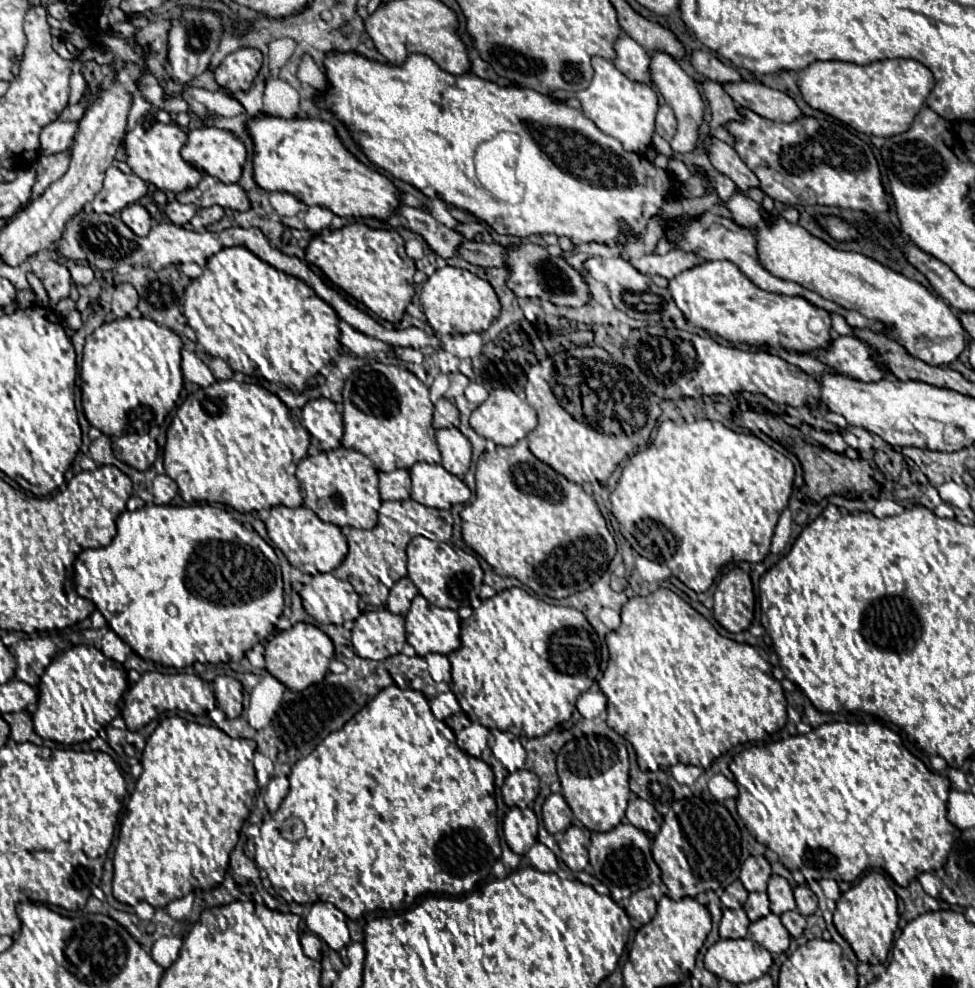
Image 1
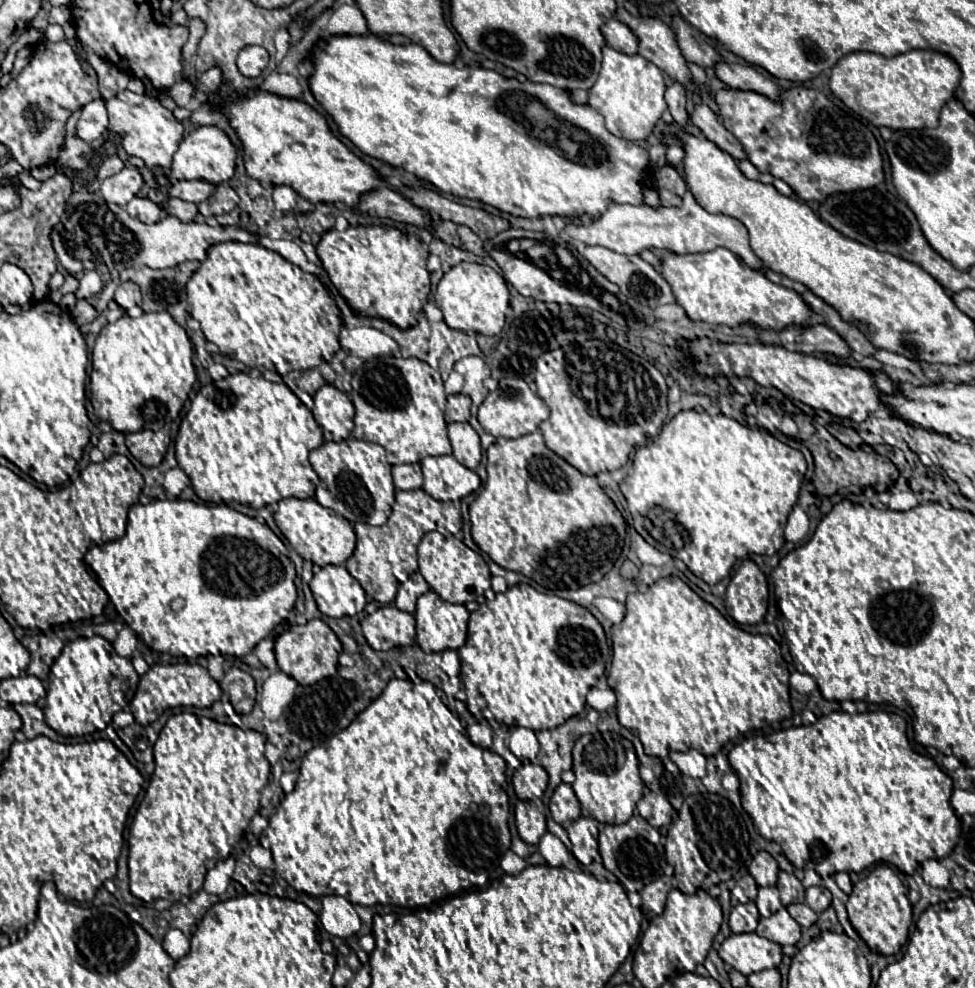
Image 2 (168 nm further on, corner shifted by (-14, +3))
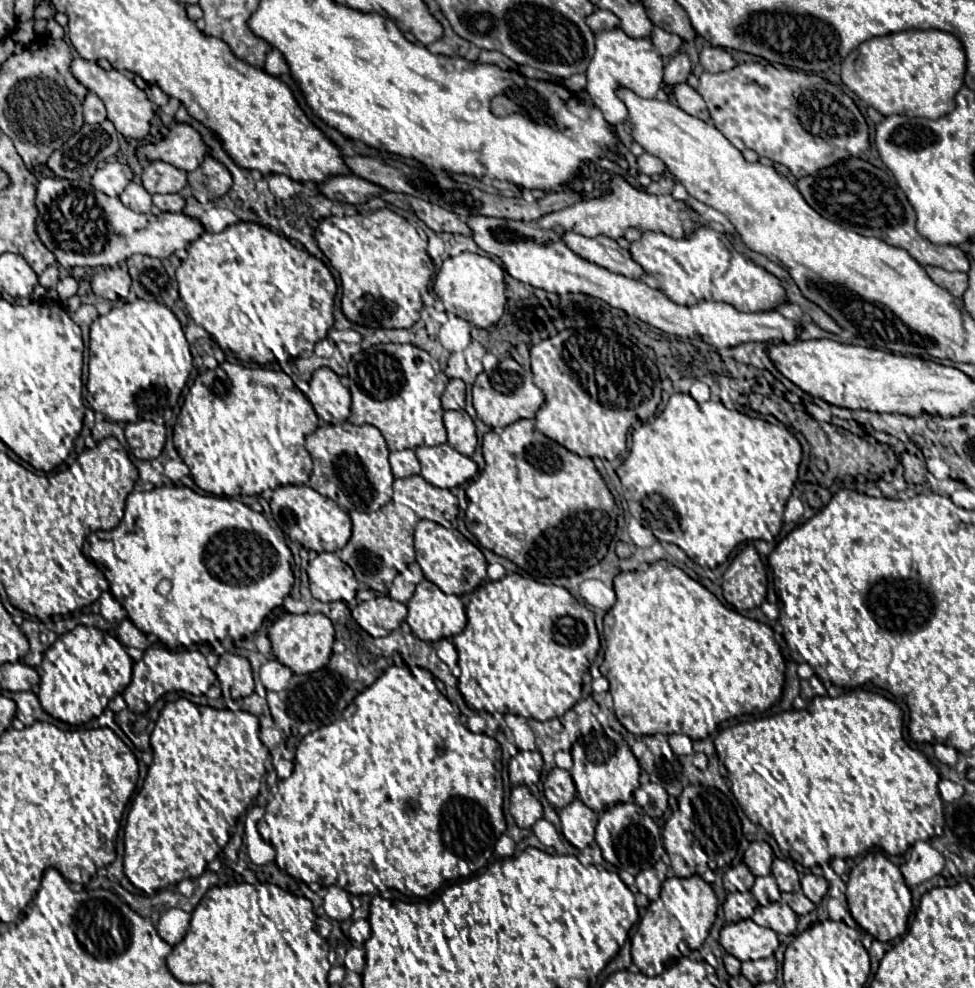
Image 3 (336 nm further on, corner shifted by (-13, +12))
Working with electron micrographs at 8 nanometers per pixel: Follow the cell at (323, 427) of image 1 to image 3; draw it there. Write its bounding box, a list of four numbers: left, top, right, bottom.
[307,368,351,424]

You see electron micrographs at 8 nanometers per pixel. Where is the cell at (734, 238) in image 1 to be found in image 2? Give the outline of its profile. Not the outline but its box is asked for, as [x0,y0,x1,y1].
[562,191,762,269]

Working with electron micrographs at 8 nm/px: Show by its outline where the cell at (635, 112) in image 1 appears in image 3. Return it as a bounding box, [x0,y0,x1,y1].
[587,28,663,126]

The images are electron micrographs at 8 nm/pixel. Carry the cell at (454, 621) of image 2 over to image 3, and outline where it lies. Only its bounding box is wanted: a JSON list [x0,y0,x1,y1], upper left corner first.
[407,580,467,642]

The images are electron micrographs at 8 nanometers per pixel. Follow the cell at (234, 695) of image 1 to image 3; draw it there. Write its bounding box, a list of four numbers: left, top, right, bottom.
[215,654,253,700]

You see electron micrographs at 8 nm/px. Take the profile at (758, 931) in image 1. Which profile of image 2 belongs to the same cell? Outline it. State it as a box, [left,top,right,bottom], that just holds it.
[756,907,800,945]

